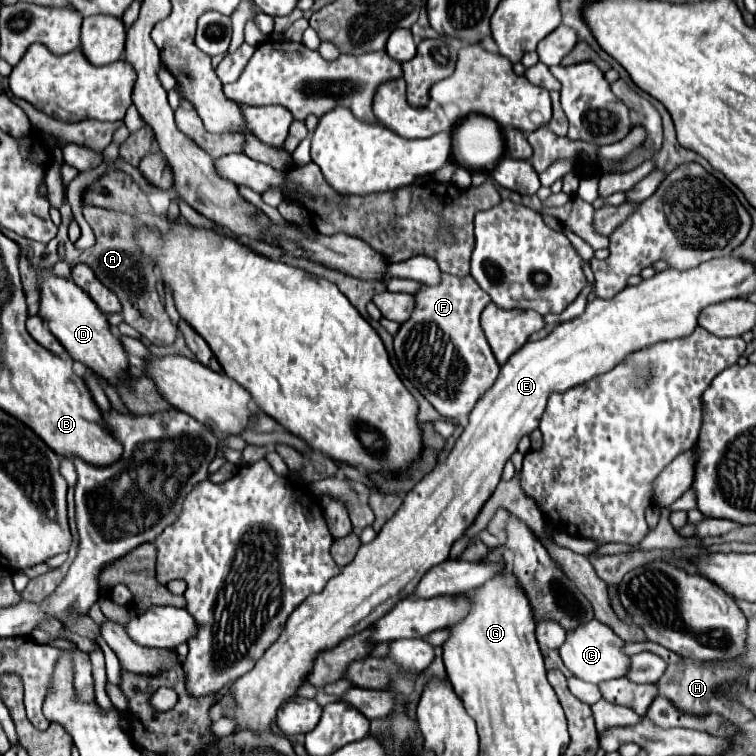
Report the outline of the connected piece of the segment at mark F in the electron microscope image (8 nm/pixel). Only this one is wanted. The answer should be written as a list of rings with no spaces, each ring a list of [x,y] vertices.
[[[442,275],[442,283],[438,287],[424,285],[422,291],[416,295],[416,309],[414,315],[400,325],[400,331],[394,335],[394,353],[402,373],[410,379],[410,383],[436,407],[442,417],[460,419],[468,417],[474,409],[476,401],[494,385],[500,365],[490,359],[490,347],[486,337],[482,335],[480,327],[480,313],[490,303],[490,297],[474,283],[468,275],[464,279]]]

